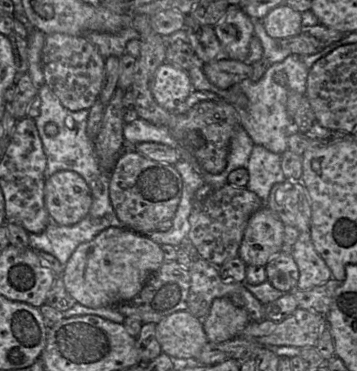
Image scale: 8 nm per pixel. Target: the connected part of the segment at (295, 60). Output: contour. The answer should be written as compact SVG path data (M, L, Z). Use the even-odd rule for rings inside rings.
M290 54L282 62L271 64L259 81L244 79L228 89L221 89L211 83L204 74L203 65L204 62L200 58L194 58L194 67L191 67L187 73L196 91L192 92L180 107L170 112L184 113L198 102L220 99L226 100L236 108L241 125L235 129L231 137L227 165L221 173L216 175L226 174L229 176L232 171L238 168L247 168L254 145L262 145L271 152L283 154L288 149L288 136L299 132L297 124L287 113L286 102L289 90L306 94L310 69L304 64L302 55ZM279 71L284 71L287 74L288 80L284 85L277 84L273 79Z

